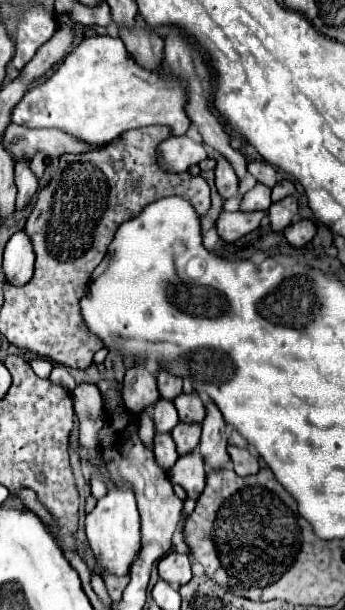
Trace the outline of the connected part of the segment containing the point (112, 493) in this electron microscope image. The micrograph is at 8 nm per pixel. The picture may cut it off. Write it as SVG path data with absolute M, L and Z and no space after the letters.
M111 488L101 500L97 500L97 506L93 512L87 514L85 520L85 530L87 530L87 540L93 550L95 560L101 564L103 570L123 576L129 572L131 562L139 554L141 546L141 534L139 534L139 512L135 504L135 496L129 488Z

